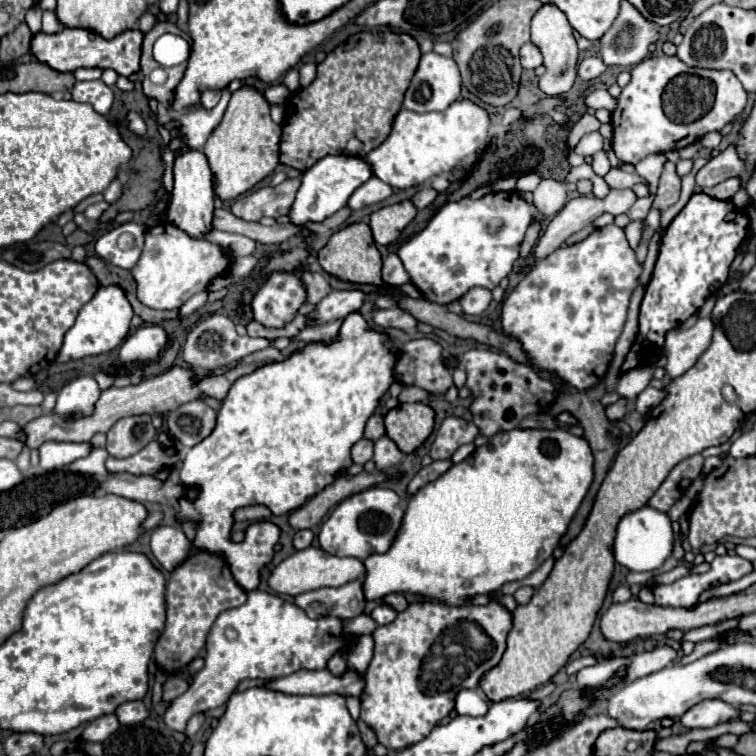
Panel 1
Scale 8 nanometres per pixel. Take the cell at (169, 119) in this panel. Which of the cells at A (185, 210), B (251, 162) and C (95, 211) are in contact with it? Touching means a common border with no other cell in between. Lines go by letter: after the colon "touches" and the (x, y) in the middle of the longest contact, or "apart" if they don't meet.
A: touches (188, 148)
B: touches (219, 123)
C: apart

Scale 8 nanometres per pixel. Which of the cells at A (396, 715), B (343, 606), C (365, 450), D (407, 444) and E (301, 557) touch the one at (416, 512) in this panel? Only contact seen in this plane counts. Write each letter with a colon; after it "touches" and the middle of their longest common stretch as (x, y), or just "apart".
A: touches (444, 602)
B: touches (363, 590)
C: apart
D: apart
E: touches (364, 569)

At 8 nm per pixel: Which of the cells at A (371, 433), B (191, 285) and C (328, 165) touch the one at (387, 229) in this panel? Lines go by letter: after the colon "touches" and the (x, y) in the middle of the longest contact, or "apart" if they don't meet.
A: apart
B: apart
C: apart

